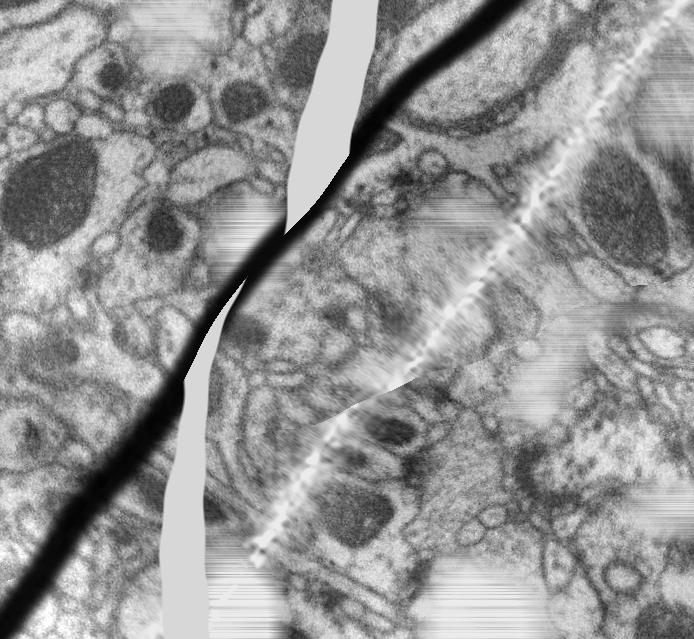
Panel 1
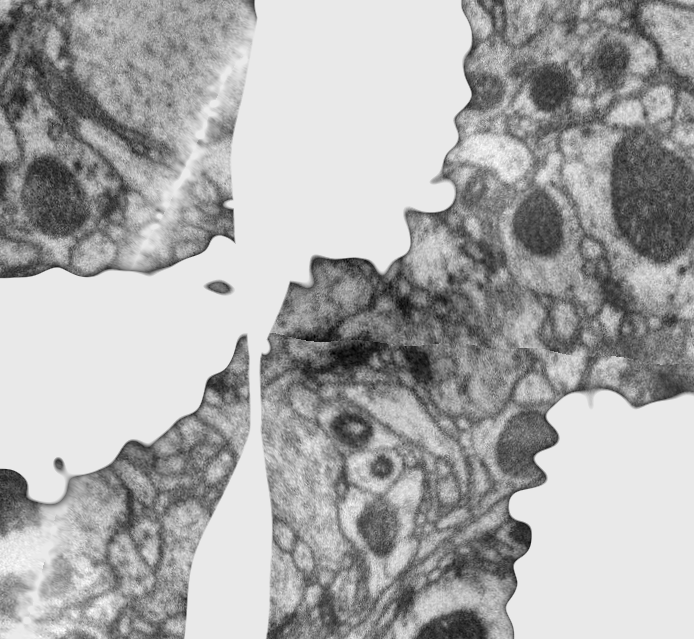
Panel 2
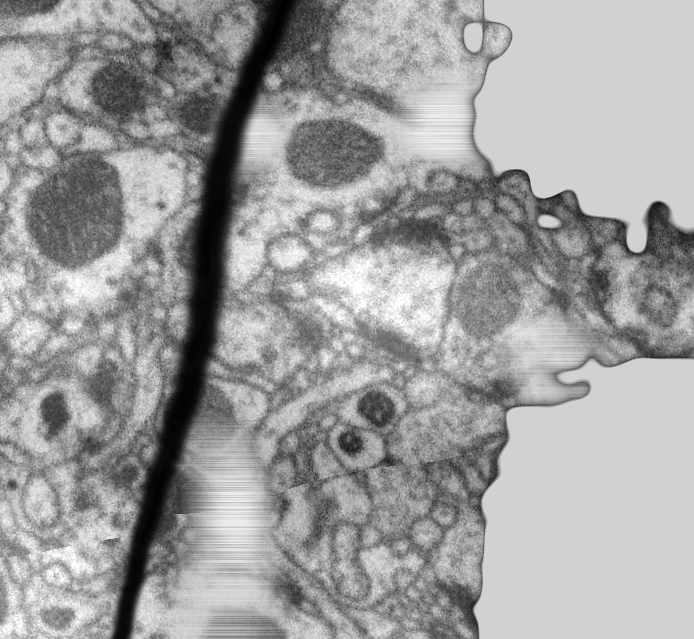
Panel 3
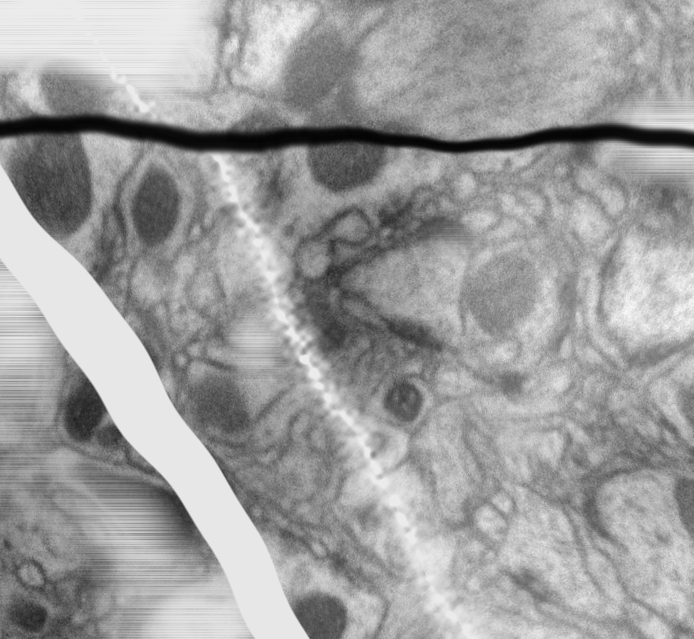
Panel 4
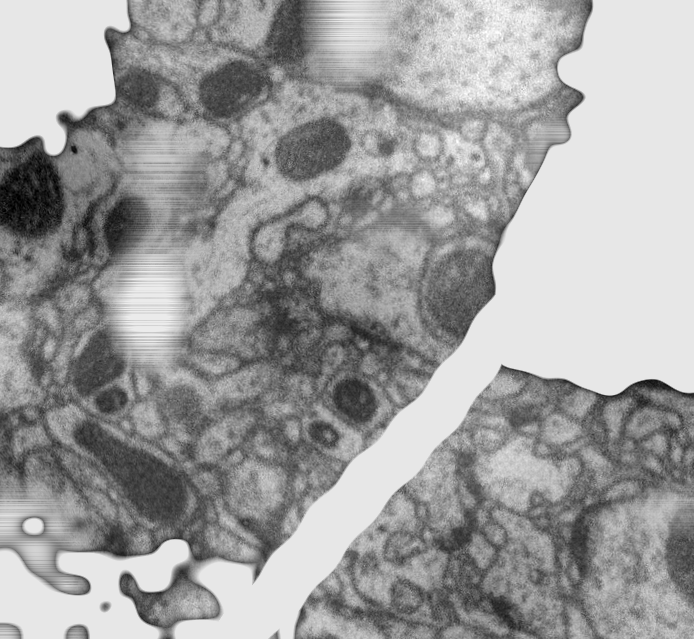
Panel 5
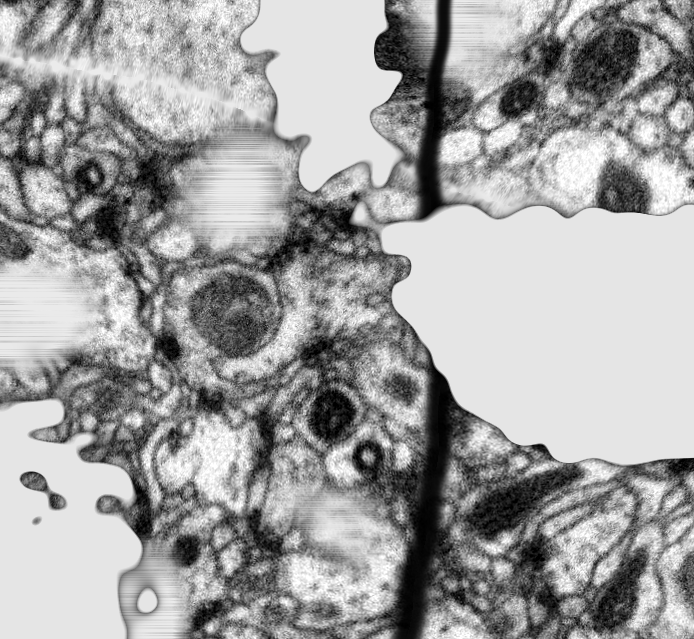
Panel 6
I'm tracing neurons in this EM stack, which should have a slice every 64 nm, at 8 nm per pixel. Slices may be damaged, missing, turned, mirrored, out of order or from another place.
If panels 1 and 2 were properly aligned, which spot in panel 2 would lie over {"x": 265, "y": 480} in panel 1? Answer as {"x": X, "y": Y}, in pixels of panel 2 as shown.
{"x": 454, "y": 505}

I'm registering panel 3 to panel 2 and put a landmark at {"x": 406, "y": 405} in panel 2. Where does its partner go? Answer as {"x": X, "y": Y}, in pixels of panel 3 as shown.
{"x": 331, "y": 375}

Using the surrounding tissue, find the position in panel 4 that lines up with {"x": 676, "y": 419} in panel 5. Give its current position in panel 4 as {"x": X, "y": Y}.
{"x": 648, "y": 397}

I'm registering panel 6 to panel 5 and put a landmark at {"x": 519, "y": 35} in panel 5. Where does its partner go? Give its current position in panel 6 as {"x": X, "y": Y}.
{"x": 153, "y": 63}

